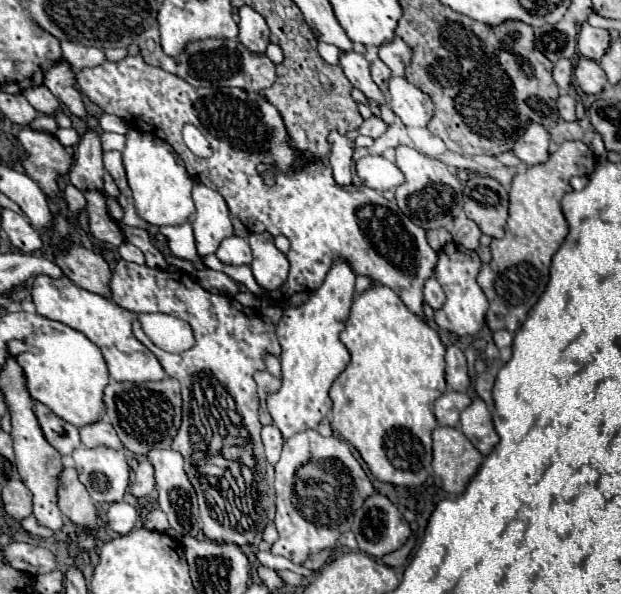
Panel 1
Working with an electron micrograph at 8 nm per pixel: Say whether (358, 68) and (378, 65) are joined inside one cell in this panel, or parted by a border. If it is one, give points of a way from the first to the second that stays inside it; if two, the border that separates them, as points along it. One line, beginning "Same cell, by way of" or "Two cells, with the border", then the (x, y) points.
Two cells, with the border (370, 63), (370, 74), (372, 75), (372, 80), (374, 80), (374, 82), (382, 89), (382, 92), (388, 94)

